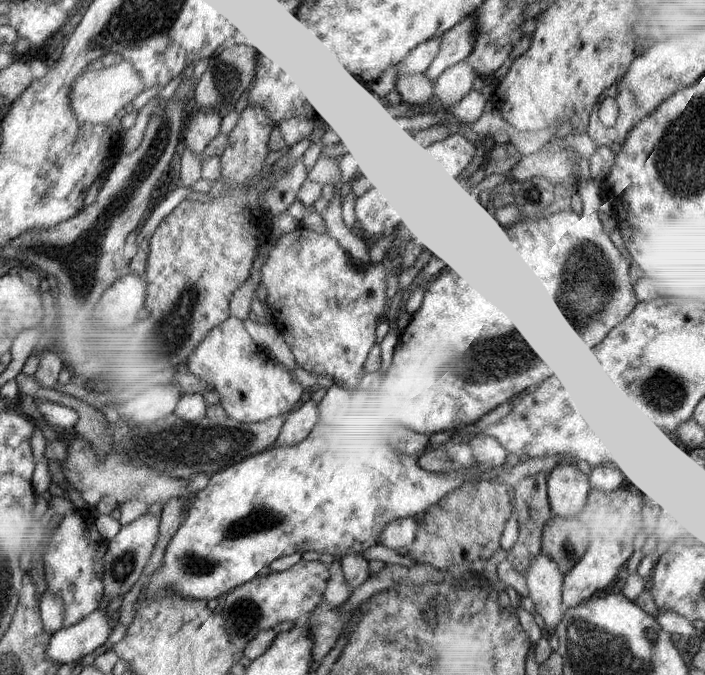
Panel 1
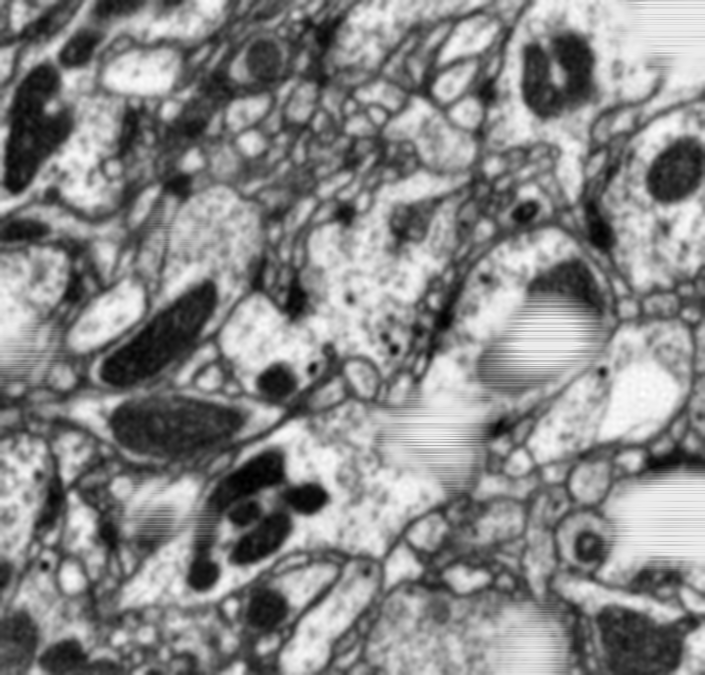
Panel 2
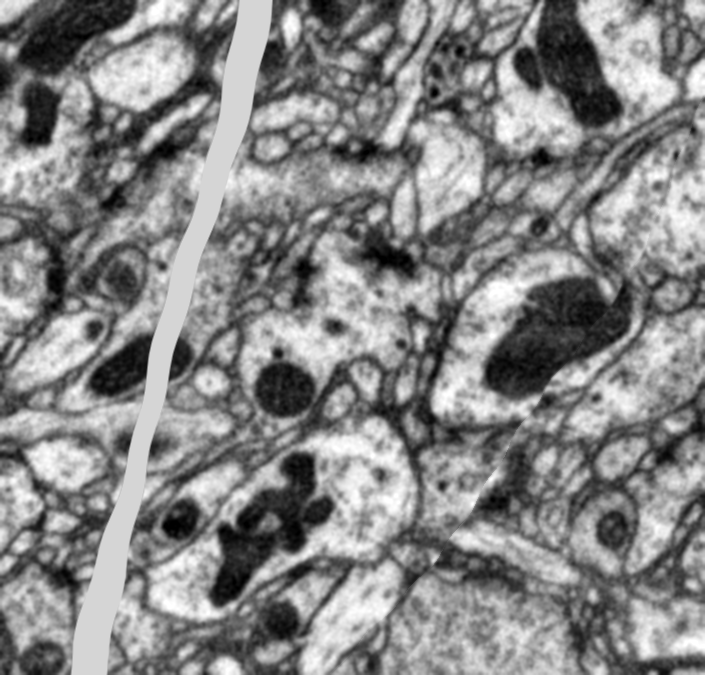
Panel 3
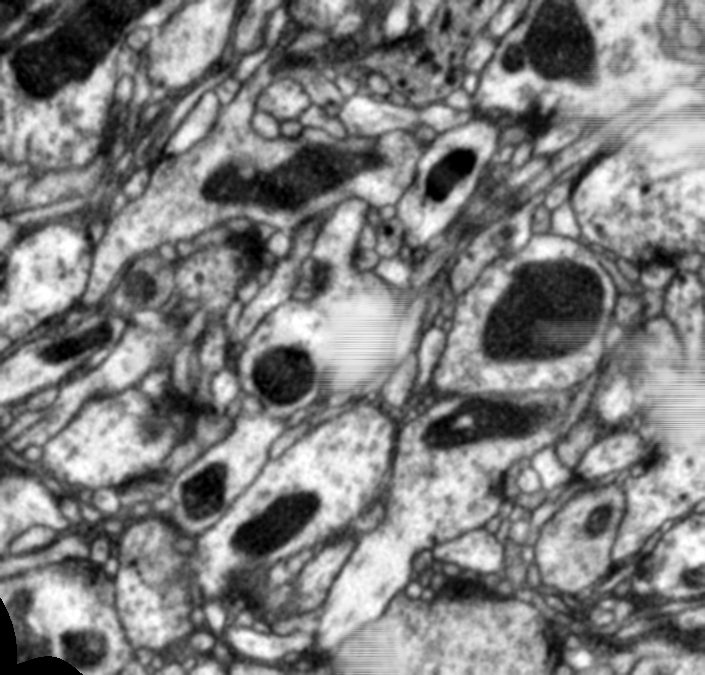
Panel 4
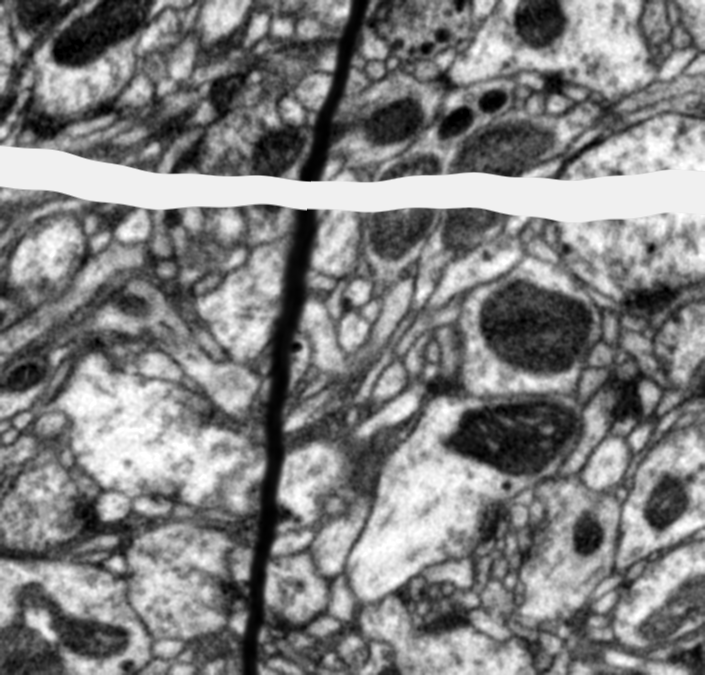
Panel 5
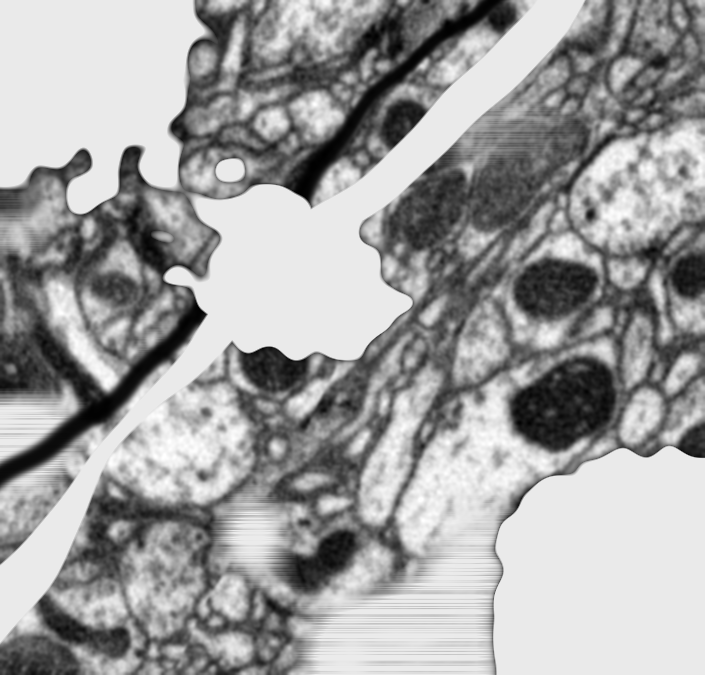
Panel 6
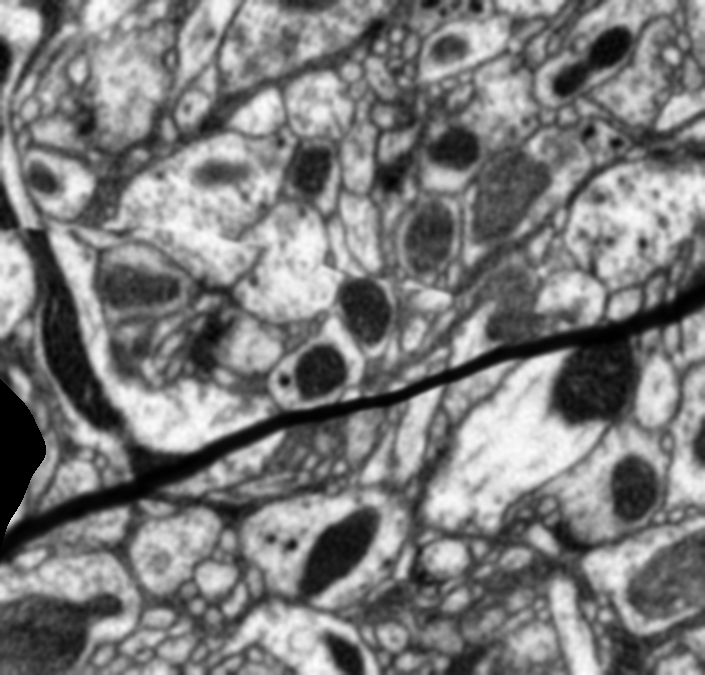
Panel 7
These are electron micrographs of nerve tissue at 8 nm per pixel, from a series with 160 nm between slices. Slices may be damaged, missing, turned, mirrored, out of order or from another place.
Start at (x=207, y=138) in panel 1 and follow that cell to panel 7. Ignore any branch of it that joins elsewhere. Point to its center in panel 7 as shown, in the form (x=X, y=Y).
(x=318, y=102)

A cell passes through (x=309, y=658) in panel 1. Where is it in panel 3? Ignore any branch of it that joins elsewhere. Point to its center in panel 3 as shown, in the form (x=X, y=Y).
(x=360, y=607)

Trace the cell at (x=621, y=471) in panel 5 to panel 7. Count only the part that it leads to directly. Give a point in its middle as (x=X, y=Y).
(x=659, y=392)

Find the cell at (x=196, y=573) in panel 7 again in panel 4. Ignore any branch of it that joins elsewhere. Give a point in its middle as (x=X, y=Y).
(x=245, y=641)

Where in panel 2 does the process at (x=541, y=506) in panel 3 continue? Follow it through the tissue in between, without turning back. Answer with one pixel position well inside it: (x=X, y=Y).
(x=539, y=562)

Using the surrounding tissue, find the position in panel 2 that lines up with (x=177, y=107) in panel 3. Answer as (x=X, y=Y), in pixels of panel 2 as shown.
(x=203, y=98)

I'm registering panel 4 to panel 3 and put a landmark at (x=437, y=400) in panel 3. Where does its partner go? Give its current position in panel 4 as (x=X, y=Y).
(x=429, y=381)

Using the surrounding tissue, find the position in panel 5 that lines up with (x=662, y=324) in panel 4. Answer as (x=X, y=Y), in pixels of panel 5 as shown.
(x=656, y=364)

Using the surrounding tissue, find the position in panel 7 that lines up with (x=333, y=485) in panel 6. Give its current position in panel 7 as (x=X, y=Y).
(x=337, y=478)

